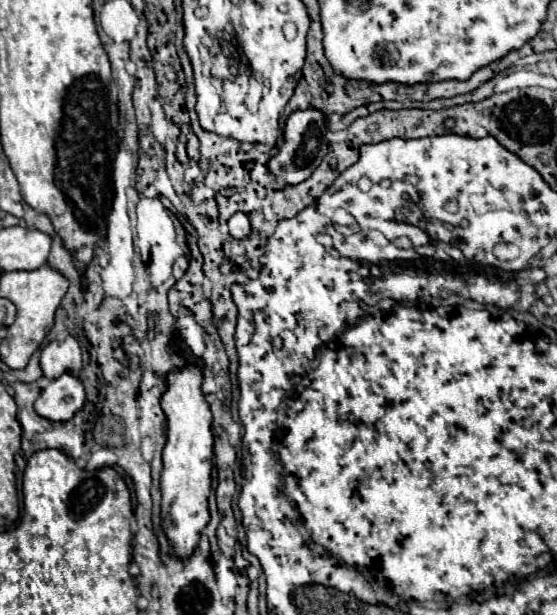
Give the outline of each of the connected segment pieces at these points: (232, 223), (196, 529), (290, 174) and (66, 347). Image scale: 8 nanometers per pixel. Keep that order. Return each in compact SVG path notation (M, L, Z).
M234 213L228 219L228 229L230 229L230 235L234 239L244 239L246 235L250 235L252 225L250 225L250 221L248 221L248 217L244 213Z
M190 365L184 371L168 373L168 389L162 395L162 409L168 419L168 441L164 447L164 471L160 477L162 523L174 557L188 559L198 547L202 529L210 521L208 495L212 487L212 413L202 393L202 373Z
M306 109L306 111L294 111L284 127L284 143L278 151L278 155L274 155L268 161L268 171L274 177L284 179L288 185L298 185L300 181L306 181L314 169L320 165L320 161L324 159L324 155L328 153L328 127L324 125L326 119L318 109Z
M74 337L50 341L40 353L40 367L46 379L56 379L62 373L78 375L82 369L82 351Z

